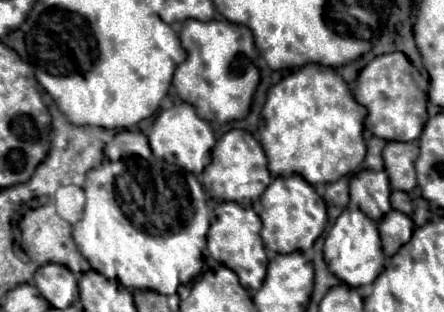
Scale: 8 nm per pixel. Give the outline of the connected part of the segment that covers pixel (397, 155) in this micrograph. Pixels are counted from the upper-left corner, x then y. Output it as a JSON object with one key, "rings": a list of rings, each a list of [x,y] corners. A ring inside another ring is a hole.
{"rings":[[[388,142],[382,156],[390,186],[394,190],[412,192],[416,186],[414,162],[418,158],[418,142]]]}

